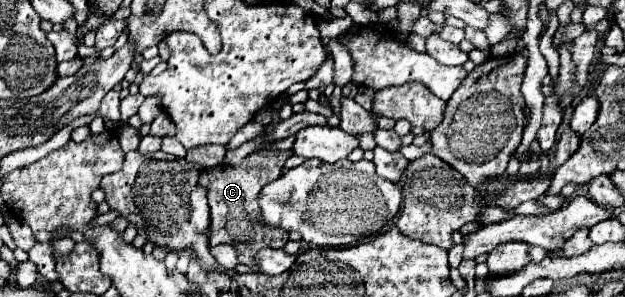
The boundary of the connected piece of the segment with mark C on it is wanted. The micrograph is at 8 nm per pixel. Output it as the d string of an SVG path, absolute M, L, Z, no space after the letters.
M267 148L267 150L249 154L239 166L219 164L219 166L201 170L201 182L207 188L207 198L211 208L211 238L209 238L211 246L217 246L217 244L235 246L235 250L239 250L239 262L251 266L253 256L261 248L283 248L287 244L289 234L285 230L263 224L261 210L257 204L257 194L265 184L281 176L283 164L289 156L291 152Z

